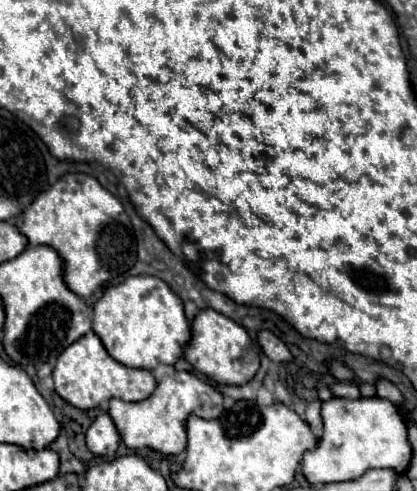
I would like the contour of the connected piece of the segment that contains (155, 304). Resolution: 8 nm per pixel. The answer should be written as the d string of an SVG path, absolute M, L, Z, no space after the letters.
M128 277L126 281L112 285L104 291L102 299L94 305L94 331L102 339L106 351L122 365L126 367L136 367L136 369L156 369L158 365L174 365L182 353L184 347L188 345L192 331L190 323L186 321L184 315L184 303L182 299L158 277Z

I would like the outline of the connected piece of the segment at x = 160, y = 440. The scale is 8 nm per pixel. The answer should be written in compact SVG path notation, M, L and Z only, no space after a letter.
M174 371L166 375L154 389L154 393L140 403L126 403L122 399L110 399L108 415L112 417L122 441L130 449L154 449L162 455L178 455L186 449L186 419L188 415L200 415L216 419L222 411L222 395L206 381L188 371Z

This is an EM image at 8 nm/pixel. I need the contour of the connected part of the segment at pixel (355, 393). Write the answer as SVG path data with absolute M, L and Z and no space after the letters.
M334 383L334 385L330 385L330 391L332 391L332 395L344 397L344 399L358 399L360 397L358 385L354 385L354 383Z

